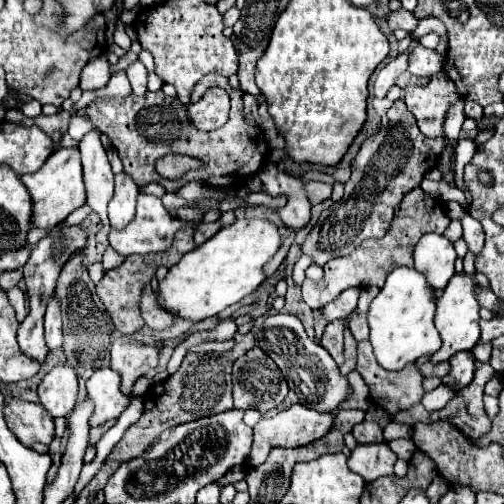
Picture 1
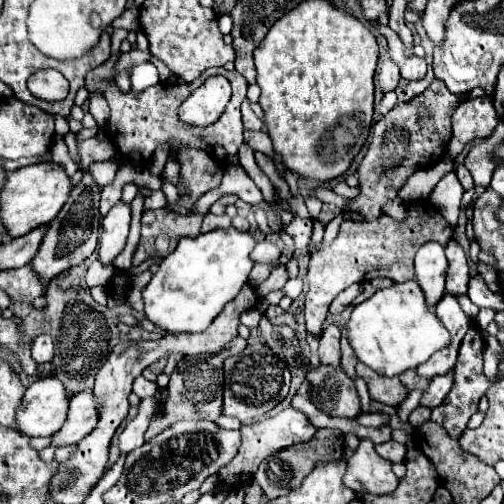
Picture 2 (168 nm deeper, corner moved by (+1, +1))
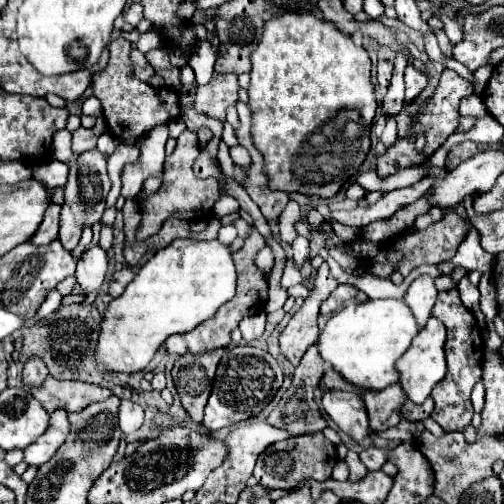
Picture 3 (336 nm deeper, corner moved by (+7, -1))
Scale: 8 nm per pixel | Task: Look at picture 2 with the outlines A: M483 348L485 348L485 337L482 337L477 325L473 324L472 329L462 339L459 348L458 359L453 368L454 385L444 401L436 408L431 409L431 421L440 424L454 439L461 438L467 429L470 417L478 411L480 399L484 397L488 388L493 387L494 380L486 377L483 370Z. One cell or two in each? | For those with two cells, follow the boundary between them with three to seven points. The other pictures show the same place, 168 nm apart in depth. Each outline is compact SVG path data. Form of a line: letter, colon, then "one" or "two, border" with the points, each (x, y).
A: one

